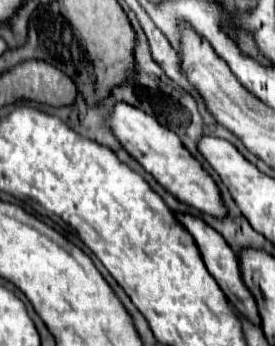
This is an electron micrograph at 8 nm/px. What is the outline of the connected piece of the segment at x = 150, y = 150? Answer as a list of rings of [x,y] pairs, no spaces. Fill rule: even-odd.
[[[123,102],[115,106],[109,124],[121,146],[179,202],[197,208],[203,214],[211,214],[213,218],[223,218],[223,214],[227,214],[215,180],[203,170],[201,162],[179,142],[177,134],[171,134],[171,130],[161,126],[153,116],[145,114],[143,110]]]

